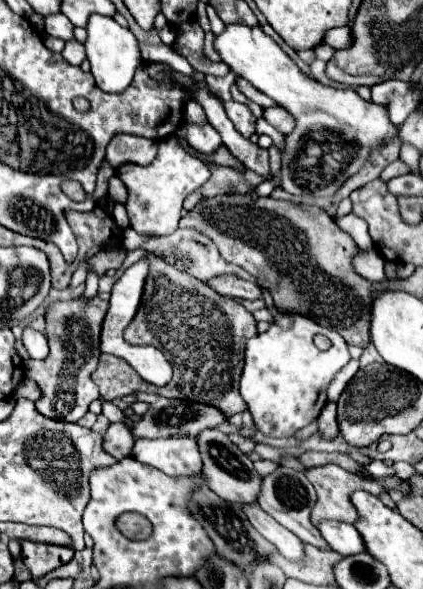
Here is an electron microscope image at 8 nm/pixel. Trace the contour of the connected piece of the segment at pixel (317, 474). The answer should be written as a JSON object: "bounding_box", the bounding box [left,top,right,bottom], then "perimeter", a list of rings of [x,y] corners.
{"bounding_box":[305,464,399,524],"perimeter":[[[327,464],[327,466],[319,466],[319,468],[311,468],[305,472],[309,482],[315,486],[317,490],[317,504],[311,512],[311,520],[313,524],[319,524],[321,520],[341,520],[341,522],[349,522],[353,524],[353,520],[357,520],[357,510],[353,508],[353,504],[349,504],[349,492],[355,490],[367,490],[369,494],[383,494],[389,488],[397,488],[399,480],[397,478],[375,478],[375,480],[365,480],[357,474],[345,472],[343,468],[337,468],[335,464]]]}

